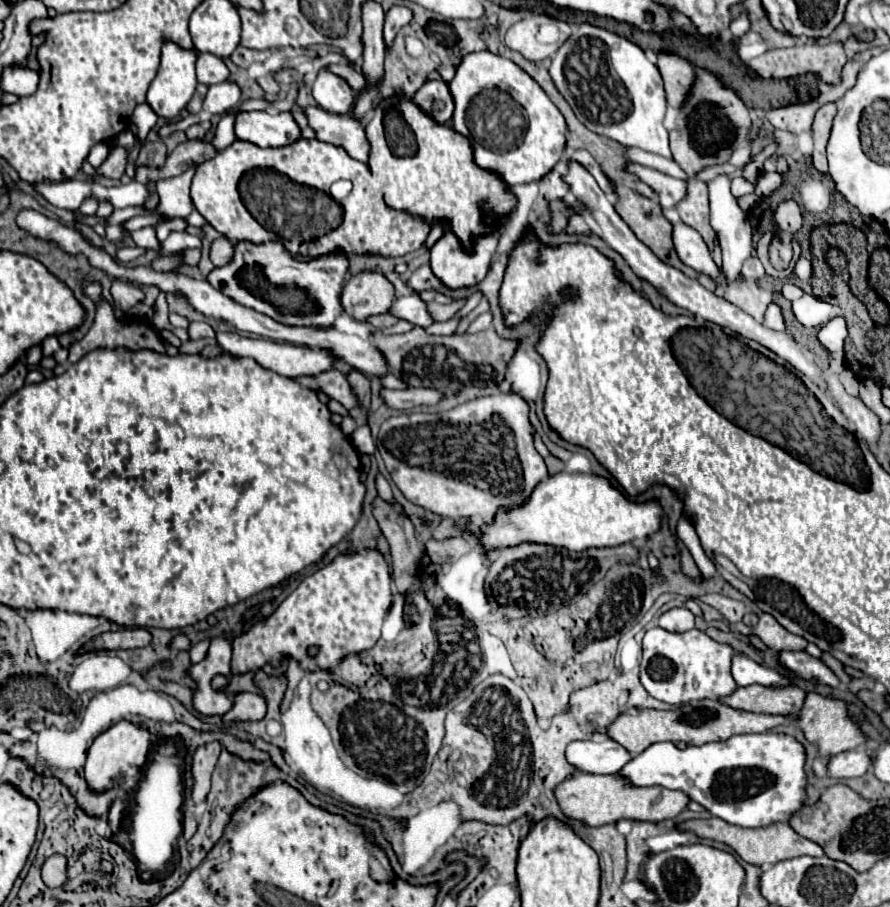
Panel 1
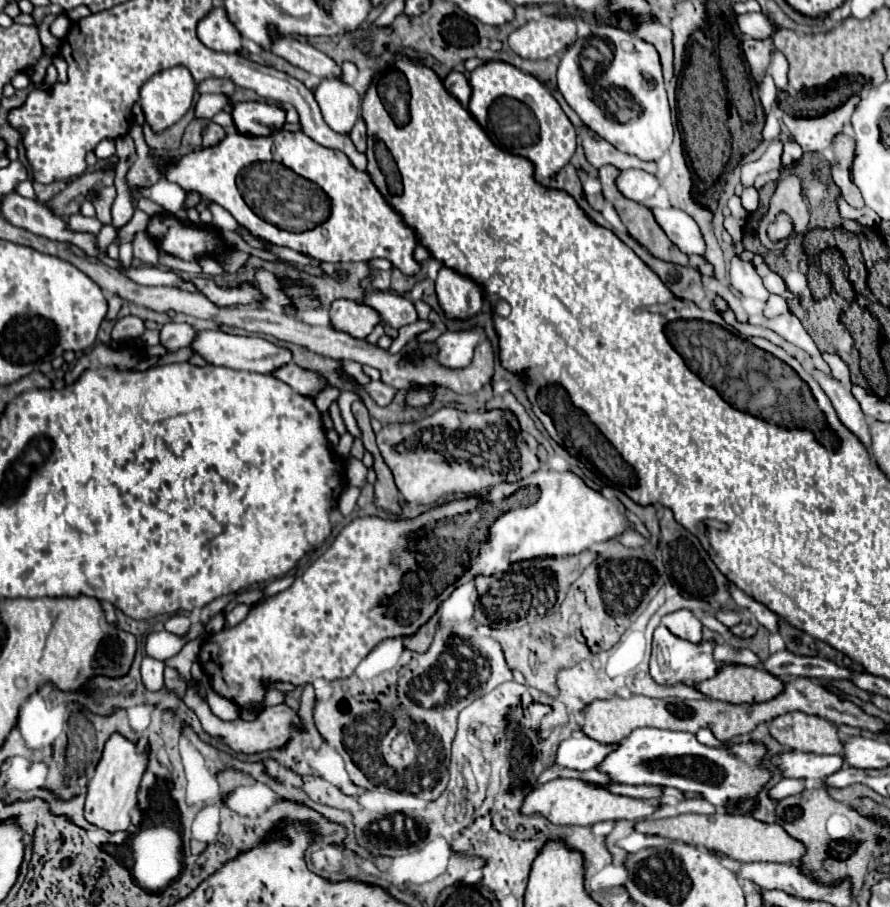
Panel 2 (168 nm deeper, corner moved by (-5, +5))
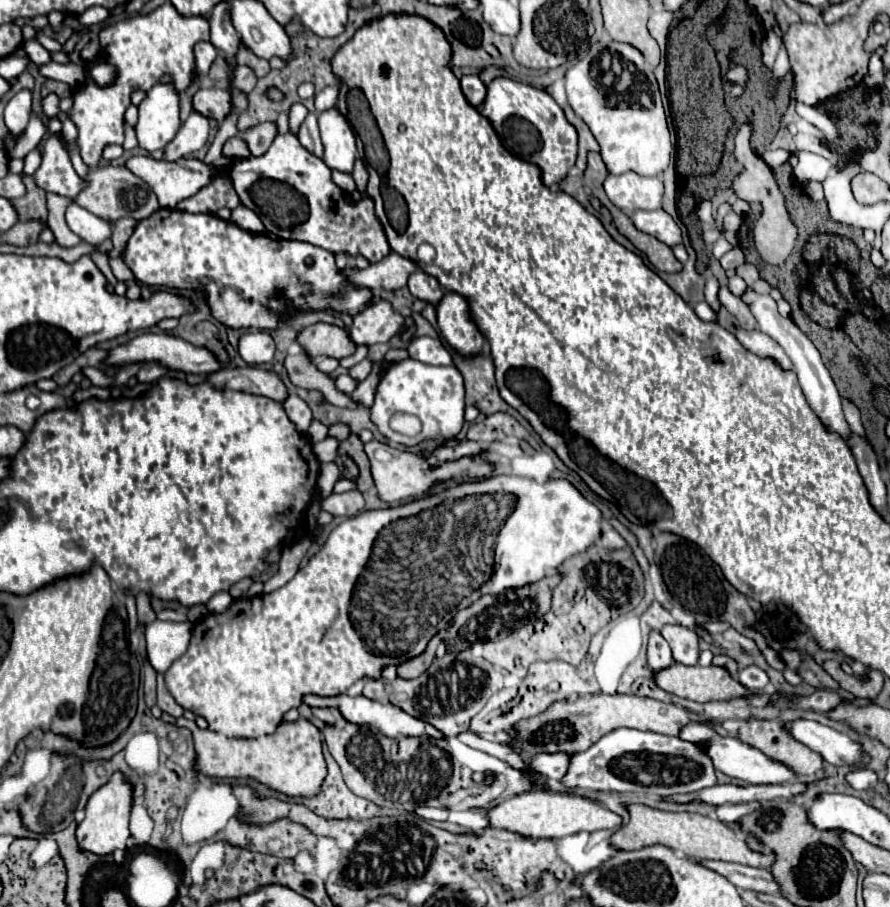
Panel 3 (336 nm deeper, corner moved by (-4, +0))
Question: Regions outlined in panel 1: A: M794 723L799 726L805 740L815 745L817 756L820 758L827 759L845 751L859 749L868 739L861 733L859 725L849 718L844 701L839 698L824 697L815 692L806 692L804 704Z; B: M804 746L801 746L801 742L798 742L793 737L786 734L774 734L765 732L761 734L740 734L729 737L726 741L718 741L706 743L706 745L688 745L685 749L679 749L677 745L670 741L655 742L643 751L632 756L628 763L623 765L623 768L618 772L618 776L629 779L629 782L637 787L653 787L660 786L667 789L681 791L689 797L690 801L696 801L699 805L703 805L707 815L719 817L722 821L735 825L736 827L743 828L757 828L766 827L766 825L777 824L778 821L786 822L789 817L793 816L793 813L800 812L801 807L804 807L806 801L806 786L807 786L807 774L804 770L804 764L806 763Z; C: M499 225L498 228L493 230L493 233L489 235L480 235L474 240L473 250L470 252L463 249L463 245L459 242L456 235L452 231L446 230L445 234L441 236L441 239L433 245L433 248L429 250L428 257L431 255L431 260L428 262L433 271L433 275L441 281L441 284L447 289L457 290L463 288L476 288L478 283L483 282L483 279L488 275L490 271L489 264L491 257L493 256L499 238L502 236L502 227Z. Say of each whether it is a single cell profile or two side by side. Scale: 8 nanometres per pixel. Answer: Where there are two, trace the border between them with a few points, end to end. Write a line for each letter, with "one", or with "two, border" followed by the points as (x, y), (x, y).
A: one
B: one
C: one

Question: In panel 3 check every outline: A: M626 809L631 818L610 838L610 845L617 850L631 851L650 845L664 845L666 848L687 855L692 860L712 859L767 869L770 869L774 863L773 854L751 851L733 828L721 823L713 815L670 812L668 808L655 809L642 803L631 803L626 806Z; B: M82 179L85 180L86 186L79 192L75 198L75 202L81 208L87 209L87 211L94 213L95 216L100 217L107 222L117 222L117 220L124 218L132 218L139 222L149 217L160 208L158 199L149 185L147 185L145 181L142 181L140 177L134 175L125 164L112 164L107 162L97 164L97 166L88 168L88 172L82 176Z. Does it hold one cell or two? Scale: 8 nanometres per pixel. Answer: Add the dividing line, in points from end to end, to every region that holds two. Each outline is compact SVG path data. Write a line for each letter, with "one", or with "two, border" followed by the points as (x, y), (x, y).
A: one
B: one

